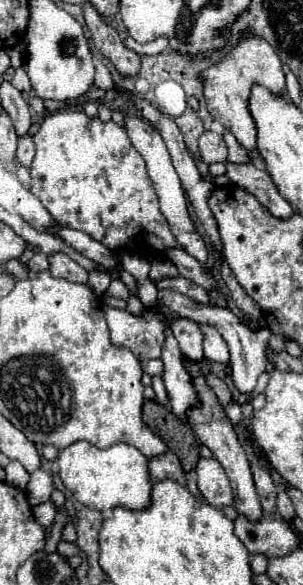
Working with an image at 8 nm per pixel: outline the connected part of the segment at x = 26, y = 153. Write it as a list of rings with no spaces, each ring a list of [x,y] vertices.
[[[25,134],[25,136],[19,138],[17,160],[19,160],[19,164],[23,164],[23,166],[31,166],[33,156],[35,156],[35,142],[33,142],[33,138],[31,138],[29,134]]]

